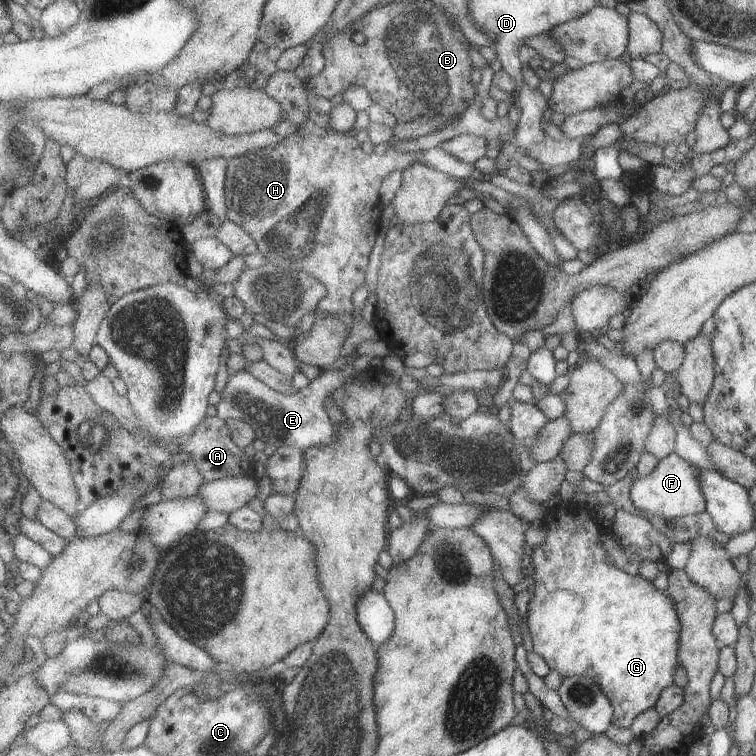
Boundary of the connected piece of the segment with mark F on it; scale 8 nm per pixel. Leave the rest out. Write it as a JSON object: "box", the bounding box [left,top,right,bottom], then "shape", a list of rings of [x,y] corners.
{"box":[628,452,705,518],"shape":[[[671,452],[656,463],[653,472],[632,482],[628,496],[634,509],[651,516],[680,518],[695,515],[705,511],[698,477],[695,467]]]}

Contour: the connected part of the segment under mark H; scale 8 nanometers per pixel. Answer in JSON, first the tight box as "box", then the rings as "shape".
{"box":[228,111,475,316],"shape":[[[368,111],[358,114],[355,128],[347,133],[337,133],[330,124],[327,124],[328,128],[324,130],[316,126],[313,120],[309,120],[303,125],[297,125],[298,133],[283,138],[277,148],[251,152],[228,162],[228,219],[247,230],[268,262],[283,269],[309,272],[325,284],[329,302],[327,306],[321,304],[319,308],[329,310],[329,314],[347,312],[353,316],[356,312],[353,294],[365,283],[369,256],[381,230],[381,216],[385,204],[381,201],[379,192],[385,178],[395,170],[403,171],[407,164],[413,164],[415,161],[428,163],[432,168],[459,179],[467,179],[475,168],[440,147],[429,151],[399,153],[390,146],[381,156],[375,153],[365,154],[361,143],[357,142],[356,134],[361,129],[367,130],[371,123]]]}

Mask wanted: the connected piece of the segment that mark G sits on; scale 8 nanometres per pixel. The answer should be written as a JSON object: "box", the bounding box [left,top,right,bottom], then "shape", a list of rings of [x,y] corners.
{"box":[526,502,681,729],"shape":[[[559,502],[546,510],[546,514],[542,519],[547,536],[545,542],[541,546],[537,546],[534,550],[529,550],[531,564],[526,570],[526,587],[529,590],[530,599],[527,606],[527,630],[531,635],[533,642],[533,652],[539,655],[549,670],[556,671],[562,678],[574,675],[589,676],[604,696],[609,700],[612,707],[612,724],[624,729],[629,729],[633,720],[641,713],[654,708],[655,702],[661,695],[661,692],[674,683],[674,675],[677,668],[681,665],[678,660],[678,641],[680,638],[680,621],[671,598],[666,592],[659,591],[653,587],[649,580],[645,580],[639,575],[630,576],[616,568],[614,565],[608,564],[605,560],[606,551],[602,548],[599,538],[603,532],[601,524],[598,523],[597,516],[601,511],[589,511],[585,508],[576,508],[571,502]]]}

